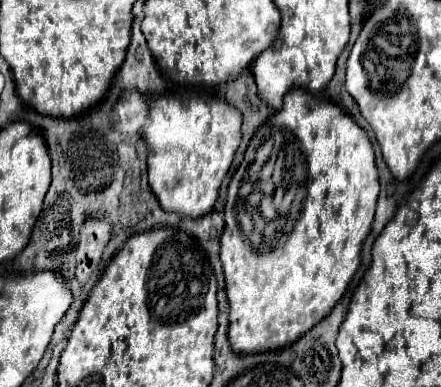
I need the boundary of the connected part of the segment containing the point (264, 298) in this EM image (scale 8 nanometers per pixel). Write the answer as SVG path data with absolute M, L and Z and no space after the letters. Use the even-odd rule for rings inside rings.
M290 90L284 108L258 130L252 142L260 142L260 148L254 154L246 150L244 164L232 178L238 194L234 198L234 190L228 190L232 198L226 200L226 226L220 238L230 300L228 334L236 354L290 346L330 314L360 266L362 244L372 230L380 192L376 156L366 132L338 104L314 100L308 92ZM258 156L286 156L284 232L240 230L240 200L248 200L244 178Z

